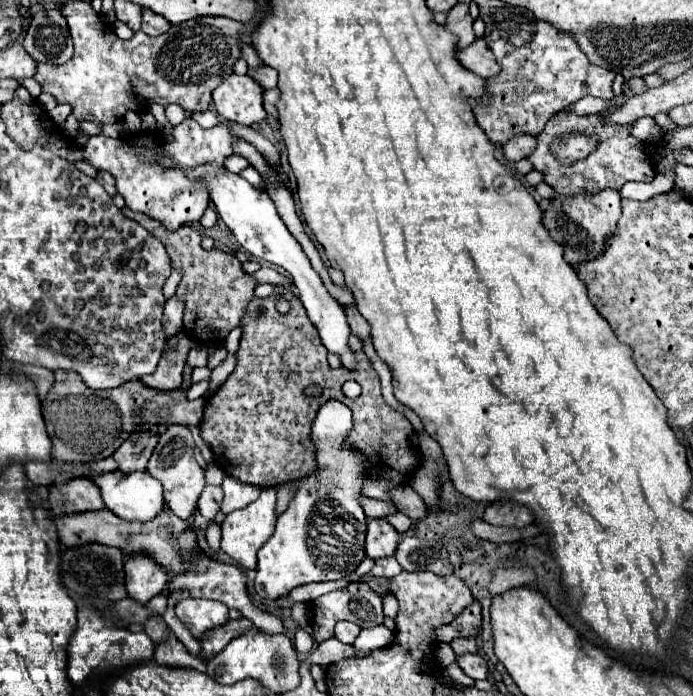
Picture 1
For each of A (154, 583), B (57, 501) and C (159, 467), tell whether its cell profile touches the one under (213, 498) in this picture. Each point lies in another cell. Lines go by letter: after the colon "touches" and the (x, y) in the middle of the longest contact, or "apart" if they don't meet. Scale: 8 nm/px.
A: apart
B: apart
C: touches (198, 497)

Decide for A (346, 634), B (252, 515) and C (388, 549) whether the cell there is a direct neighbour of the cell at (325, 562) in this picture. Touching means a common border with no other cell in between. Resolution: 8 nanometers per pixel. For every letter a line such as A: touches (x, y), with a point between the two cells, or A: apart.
A: apart
B: touches (264, 543)
C: touches (365, 537)

